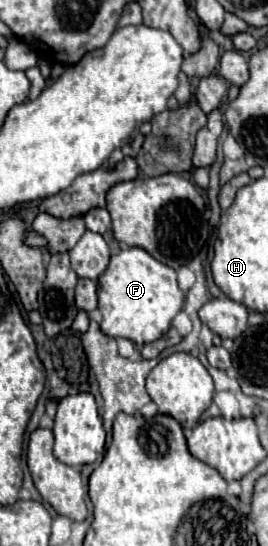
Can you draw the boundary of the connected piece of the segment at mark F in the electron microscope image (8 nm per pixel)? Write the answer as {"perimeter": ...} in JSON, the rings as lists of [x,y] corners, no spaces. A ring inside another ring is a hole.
{"perimeter":[[[124,248],[110,258],[108,268],[98,278],[98,310],[102,314],[100,328],[106,336],[128,338],[138,346],[160,340],[174,316],[182,310],[184,292],[178,288],[176,272],[154,260],[142,248]]]}

